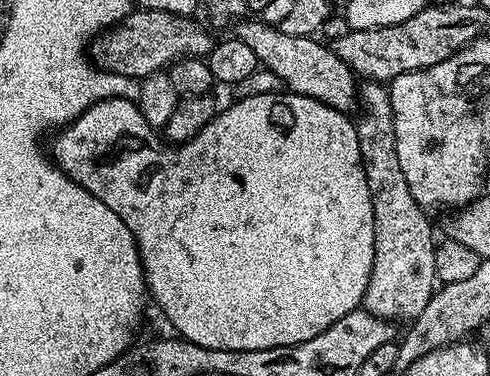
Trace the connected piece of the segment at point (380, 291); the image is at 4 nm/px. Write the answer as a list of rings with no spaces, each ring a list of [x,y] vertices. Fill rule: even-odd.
[[[367,82],[360,87],[359,103],[361,111],[357,116],[357,146],[361,150],[361,162],[365,178],[369,182],[369,194],[373,198],[373,230],[375,231],[375,253],[373,270],[369,274],[369,286],[365,286],[362,307],[377,318],[392,322],[410,322],[429,306],[429,298],[435,293],[435,246],[437,235],[427,221],[428,213],[416,202],[409,192],[409,182],[401,171],[401,162],[397,162],[397,138],[393,130],[393,106],[388,85],[383,82]]]

